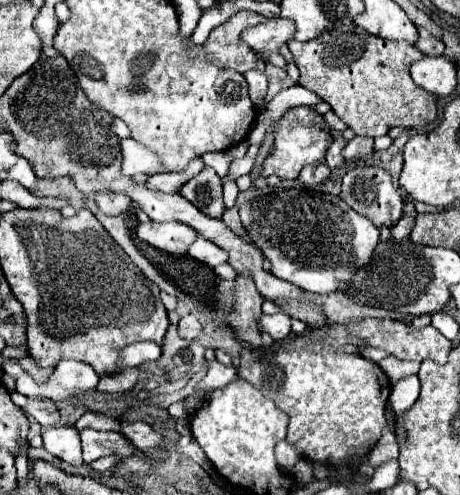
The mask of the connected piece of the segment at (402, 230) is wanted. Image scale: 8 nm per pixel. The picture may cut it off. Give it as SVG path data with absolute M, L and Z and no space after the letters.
M411 200L405 202L405 210L403 210L401 220L391 228L393 238L395 238L397 242L401 242L403 238L409 238L409 234L411 234L411 230L413 230L413 224L415 224L415 216L417 216L417 212L415 212L415 208L413 208L413 202L411 202Z

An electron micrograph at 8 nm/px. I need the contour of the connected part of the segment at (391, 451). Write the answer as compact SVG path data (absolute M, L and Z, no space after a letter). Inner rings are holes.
M387 426L383 430L383 436L379 440L379 444L373 448L373 452L369 454L369 462L373 468L389 462L389 460L395 460L399 456L399 446L397 446L397 438L393 434L393 426Z

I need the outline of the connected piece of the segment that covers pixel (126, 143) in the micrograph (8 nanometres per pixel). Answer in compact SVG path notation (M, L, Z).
M131 138L121 140L121 154L123 154L121 172L123 172L125 176L165 172L165 170L157 164L157 154L151 152L149 148L141 146L141 144L135 144L135 140L131 140Z

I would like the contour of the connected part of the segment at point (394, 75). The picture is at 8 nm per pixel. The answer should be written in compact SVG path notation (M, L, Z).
M349 24L309 42L291 40L287 46L301 70L299 84L331 104L333 112L355 134L377 138L395 126L421 128L437 118L437 98L419 88L409 74L411 64L425 56L413 44L383 40Z

